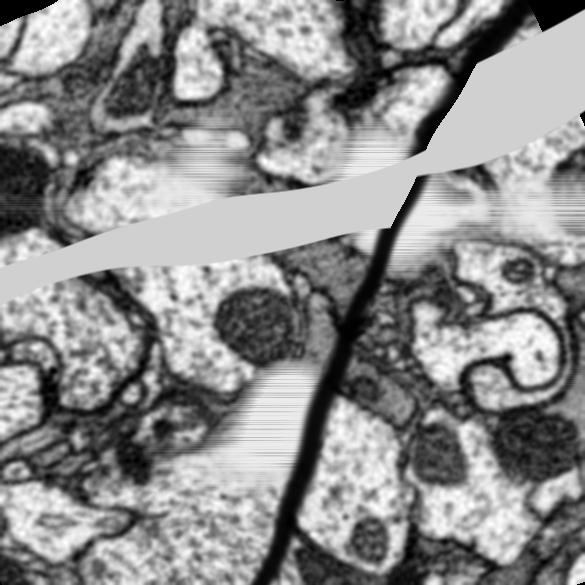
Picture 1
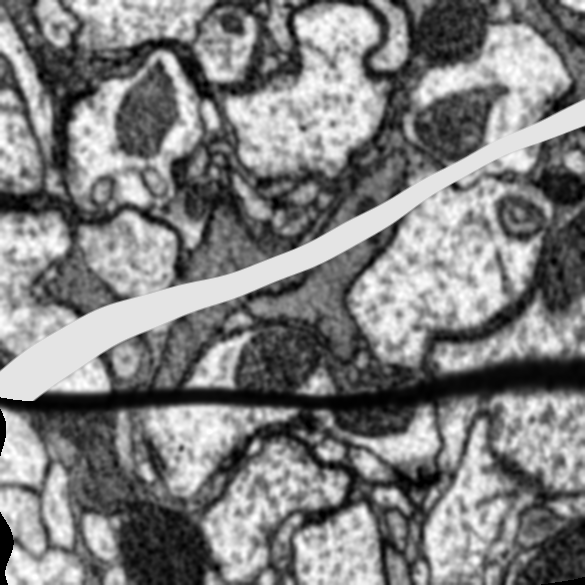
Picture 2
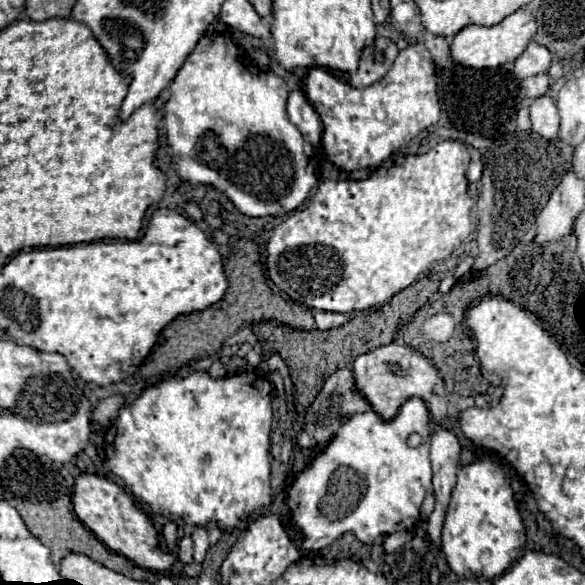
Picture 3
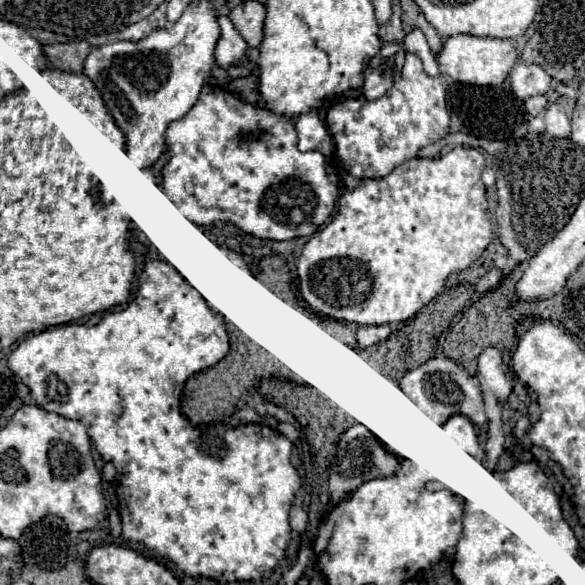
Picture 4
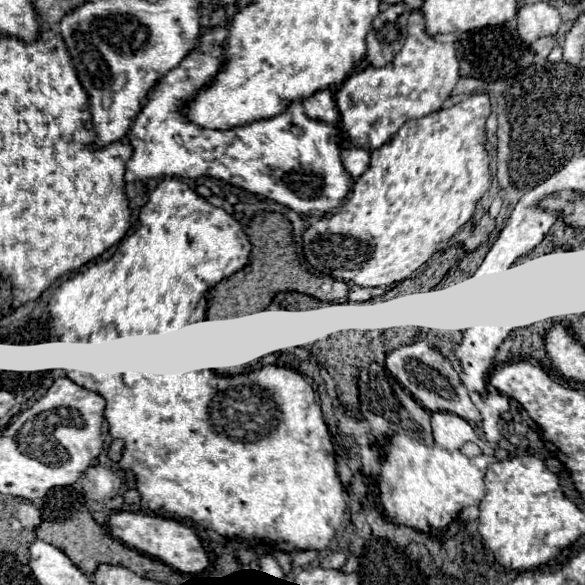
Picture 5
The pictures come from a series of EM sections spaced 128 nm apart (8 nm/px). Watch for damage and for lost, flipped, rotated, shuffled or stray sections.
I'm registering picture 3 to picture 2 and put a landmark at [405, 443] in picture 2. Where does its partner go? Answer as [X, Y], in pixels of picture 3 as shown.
[226, 90]

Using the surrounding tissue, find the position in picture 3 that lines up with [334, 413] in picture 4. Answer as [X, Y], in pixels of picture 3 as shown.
[327, 355]

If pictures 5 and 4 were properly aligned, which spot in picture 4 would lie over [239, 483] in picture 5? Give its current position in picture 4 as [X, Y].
[207, 519]

